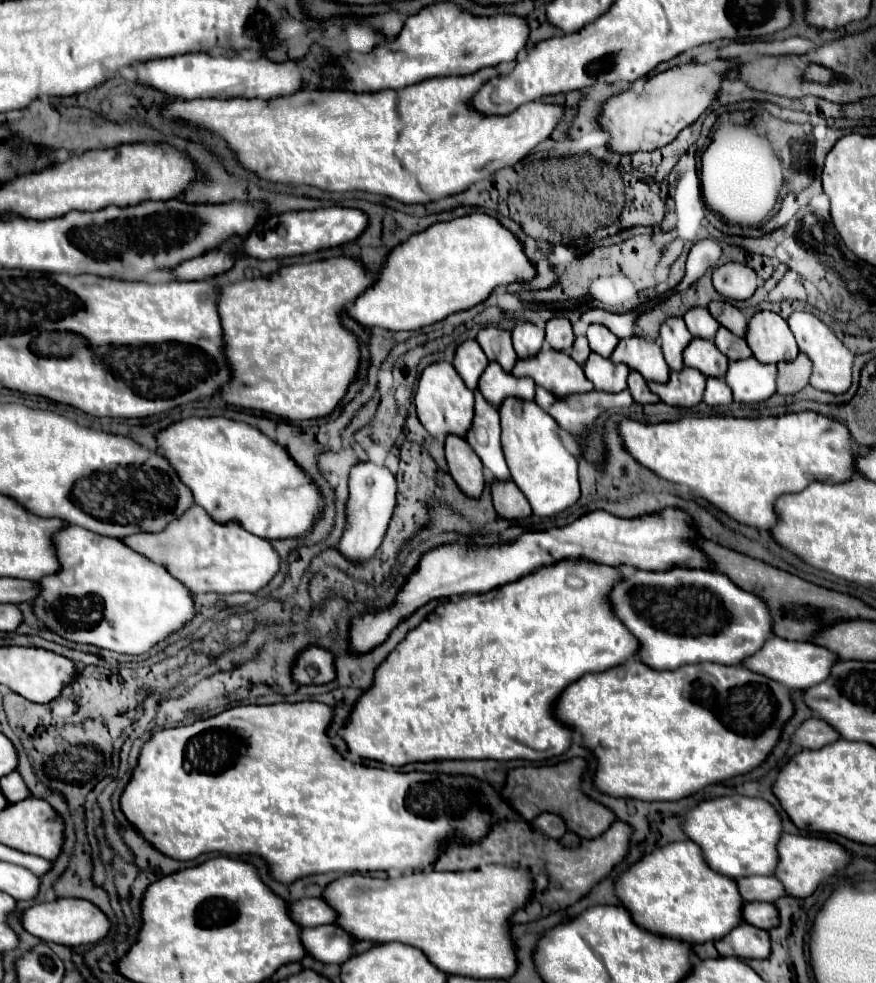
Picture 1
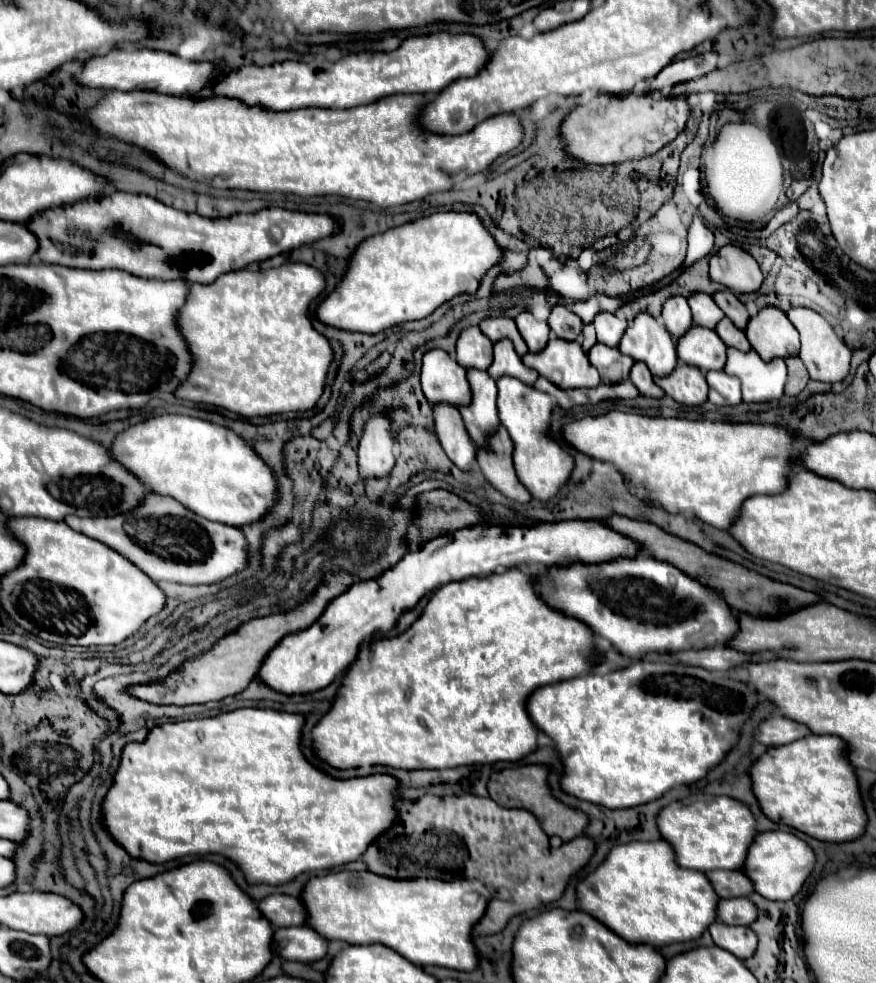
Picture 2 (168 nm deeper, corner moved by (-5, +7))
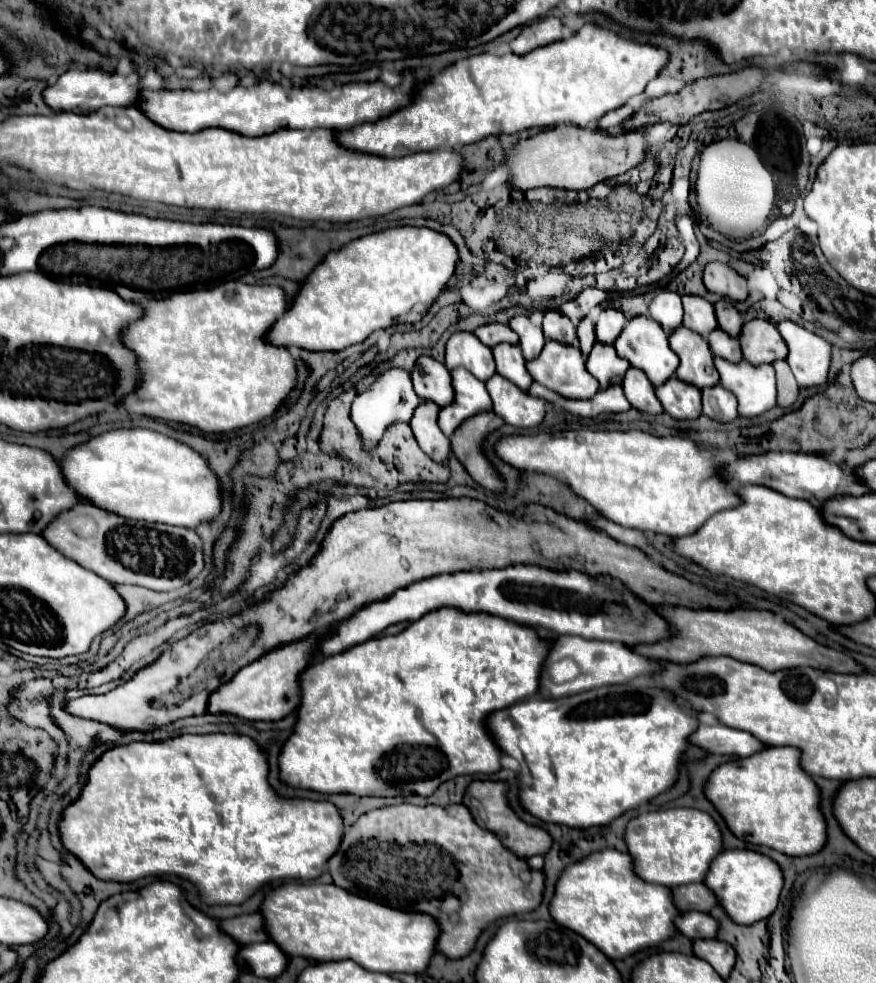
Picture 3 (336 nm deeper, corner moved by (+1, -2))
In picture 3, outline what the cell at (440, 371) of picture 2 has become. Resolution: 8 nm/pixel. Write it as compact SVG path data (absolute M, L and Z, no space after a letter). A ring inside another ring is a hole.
M418 357L414 369L412 369L412 381L414 391L420 399L430 399L438 407L446 407L452 403L454 391L452 391L452 379L446 365L438 363L432 357Z

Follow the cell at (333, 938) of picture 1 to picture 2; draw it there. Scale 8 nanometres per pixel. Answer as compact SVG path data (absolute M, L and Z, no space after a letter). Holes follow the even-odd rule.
M294 926L276 930L274 934L274 952L286 960L316 962L326 956L328 940L310 926Z

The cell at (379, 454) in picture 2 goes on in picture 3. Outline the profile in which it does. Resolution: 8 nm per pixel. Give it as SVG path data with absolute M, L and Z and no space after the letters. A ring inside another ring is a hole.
M392 367L388 371L384 371L364 393L360 393L354 403L352 403L352 421L358 427L358 431L364 437L364 443L368 447L376 445L380 435L384 435L386 427L394 421L406 421L410 419L410 415L414 413L414 407L418 407L420 399L412 389L412 379L410 379L410 371L400 369L400 367Z

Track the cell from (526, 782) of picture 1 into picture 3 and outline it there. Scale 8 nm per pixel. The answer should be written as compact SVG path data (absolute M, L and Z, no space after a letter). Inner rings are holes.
M472 781L468 787L466 787L466 793L464 793L464 799L462 799L462 805L466 805L474 817L474 821L484 827L486 831L494 833L502 845L514 853L516 857L520 859L528 859L532 855L544 855L548 853L550 845L552 845L552 839L550 835L540 829L540 827L532 827L532 825L526 825L522 823L516 813L508 807L506 803L506 785L500 783L500 781Z

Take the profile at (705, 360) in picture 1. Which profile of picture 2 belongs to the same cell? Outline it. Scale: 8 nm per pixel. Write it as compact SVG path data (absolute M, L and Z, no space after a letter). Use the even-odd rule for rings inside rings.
M694 326L688 330L680 342L676 342L676 350L680 360L696 366L704 372L708 370L722 370L726 364L726 344L714 330L704 330L702 326Z

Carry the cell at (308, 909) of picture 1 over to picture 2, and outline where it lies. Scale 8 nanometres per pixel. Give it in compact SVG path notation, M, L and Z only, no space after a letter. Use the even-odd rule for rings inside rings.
M272 894L258 902L260 912L276 926L302 926L308 922L308 910L304 902L288 894Z

